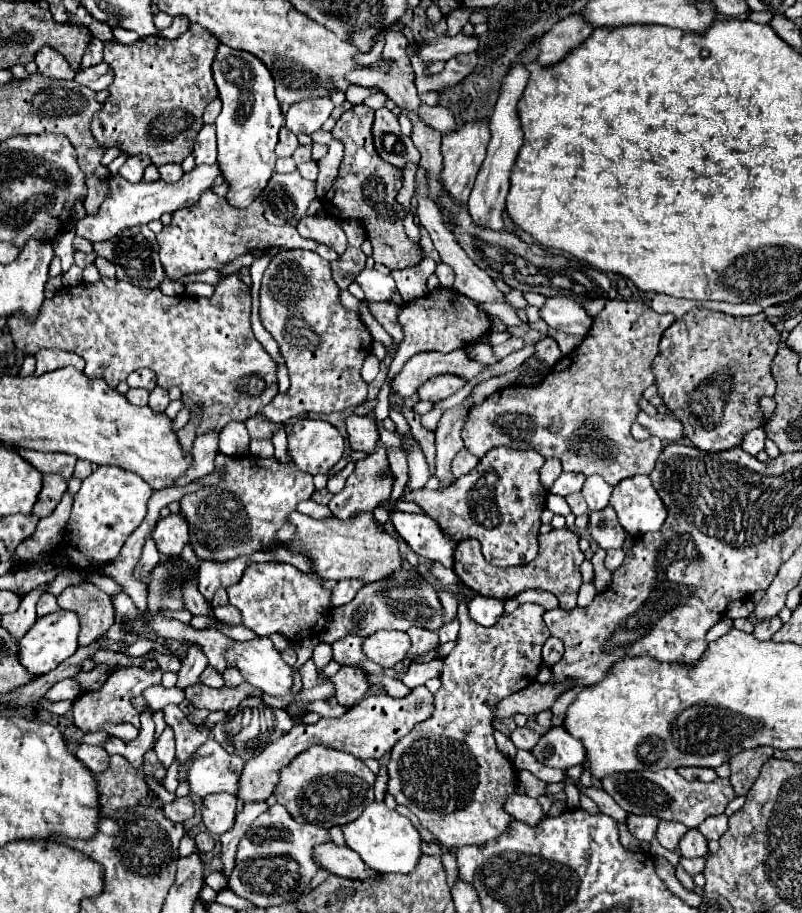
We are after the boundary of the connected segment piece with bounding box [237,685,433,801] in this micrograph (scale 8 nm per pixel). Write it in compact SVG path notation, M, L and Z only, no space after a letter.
M419 685L407 697L401 699L393 699L389 695L367 695L357 705L353 705L351 711L345 713L343 717L319 719L313 725L295 725L287 735L267 745L261 753L257 753L251 761L247 761L245 771L241 775L241 791L237 793L237 797L243 801L267 799L279 783L281 769L287 767L301 751L307 751L313 745L339 749L359 759L367 757L381 759L387 751L393 749L393 745L401 737L411 733L413 725L429 719L431 713L433 713L433 693L425 685Z

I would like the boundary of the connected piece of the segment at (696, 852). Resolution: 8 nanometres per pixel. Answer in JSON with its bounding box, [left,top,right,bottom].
[679,829,709,859]

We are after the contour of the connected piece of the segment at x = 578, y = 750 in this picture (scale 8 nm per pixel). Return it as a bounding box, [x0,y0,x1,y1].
[533,725,585,769]

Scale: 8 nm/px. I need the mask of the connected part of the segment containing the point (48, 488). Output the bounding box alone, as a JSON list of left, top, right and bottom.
[33,475,67,519]

